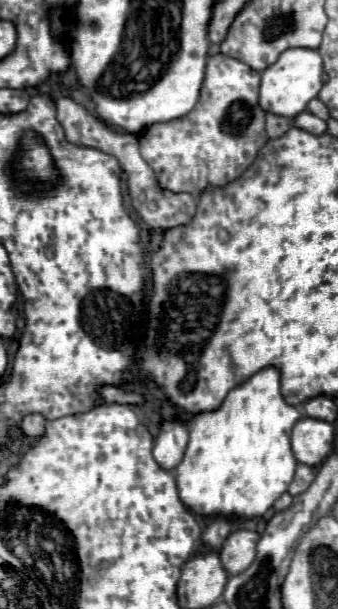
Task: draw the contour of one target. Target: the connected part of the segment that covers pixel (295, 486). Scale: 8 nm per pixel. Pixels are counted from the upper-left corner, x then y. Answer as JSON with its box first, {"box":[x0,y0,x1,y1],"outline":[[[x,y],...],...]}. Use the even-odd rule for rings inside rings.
{"box":[289,462,315,496],"outline":[[[299,462],[299,464],[297,464],[295,478],[293,478],[291,486],[289,486],[289,494],[291,494],[291,496],[297,496],[299,492],[305,492],[305,490],[311,486],[311,480],[313,480],[313,478],[315,478],[313,466]]]}

